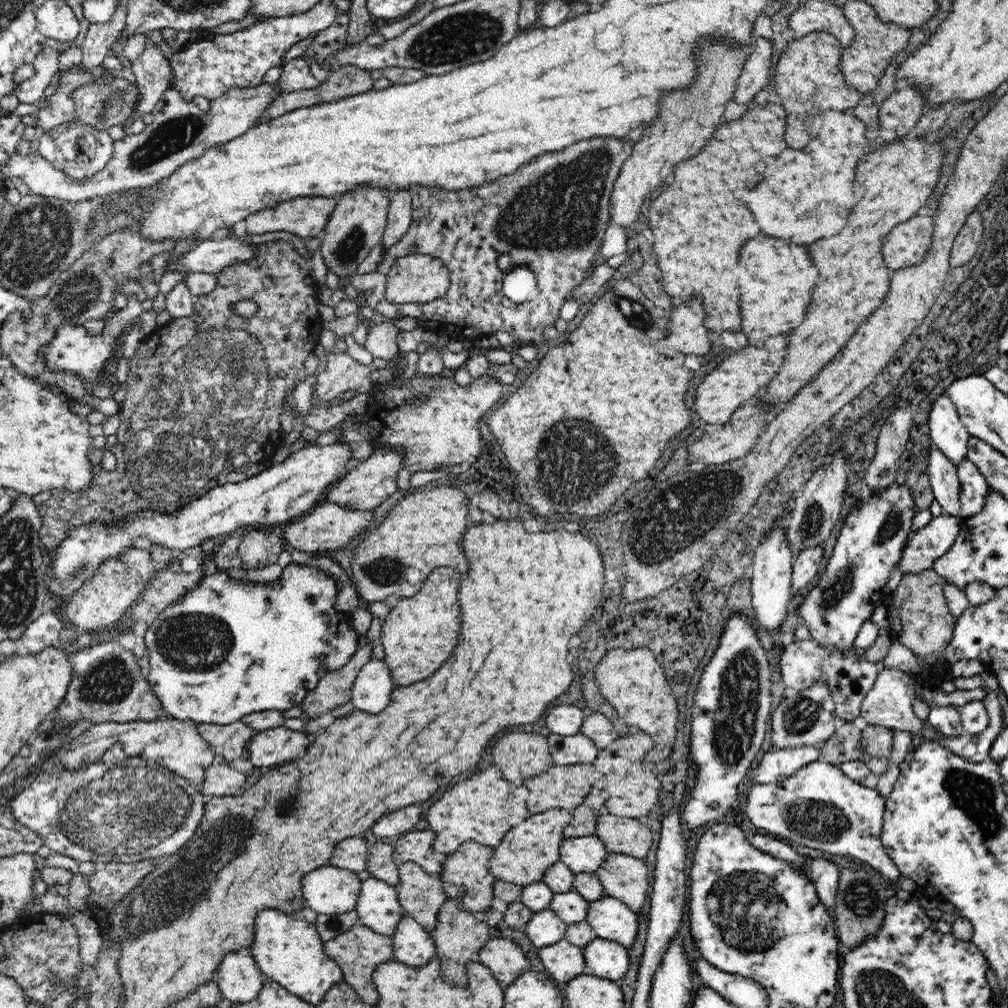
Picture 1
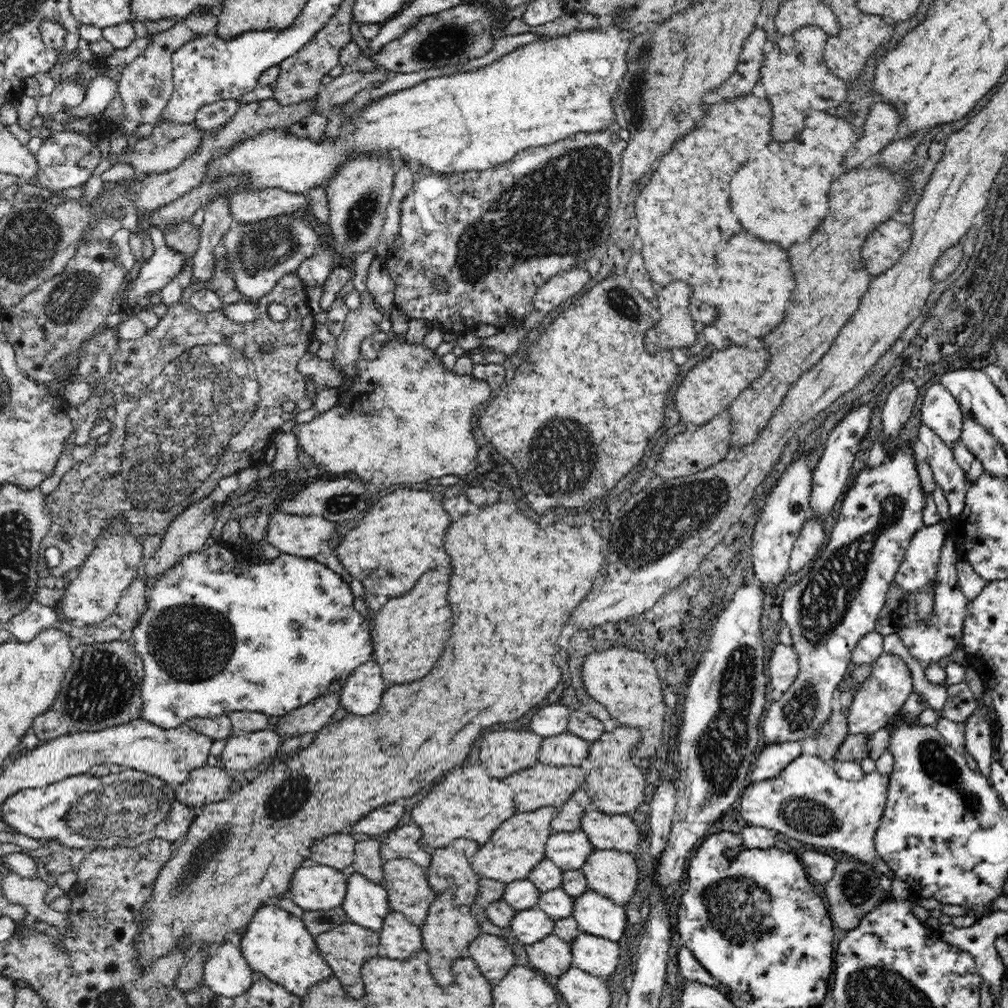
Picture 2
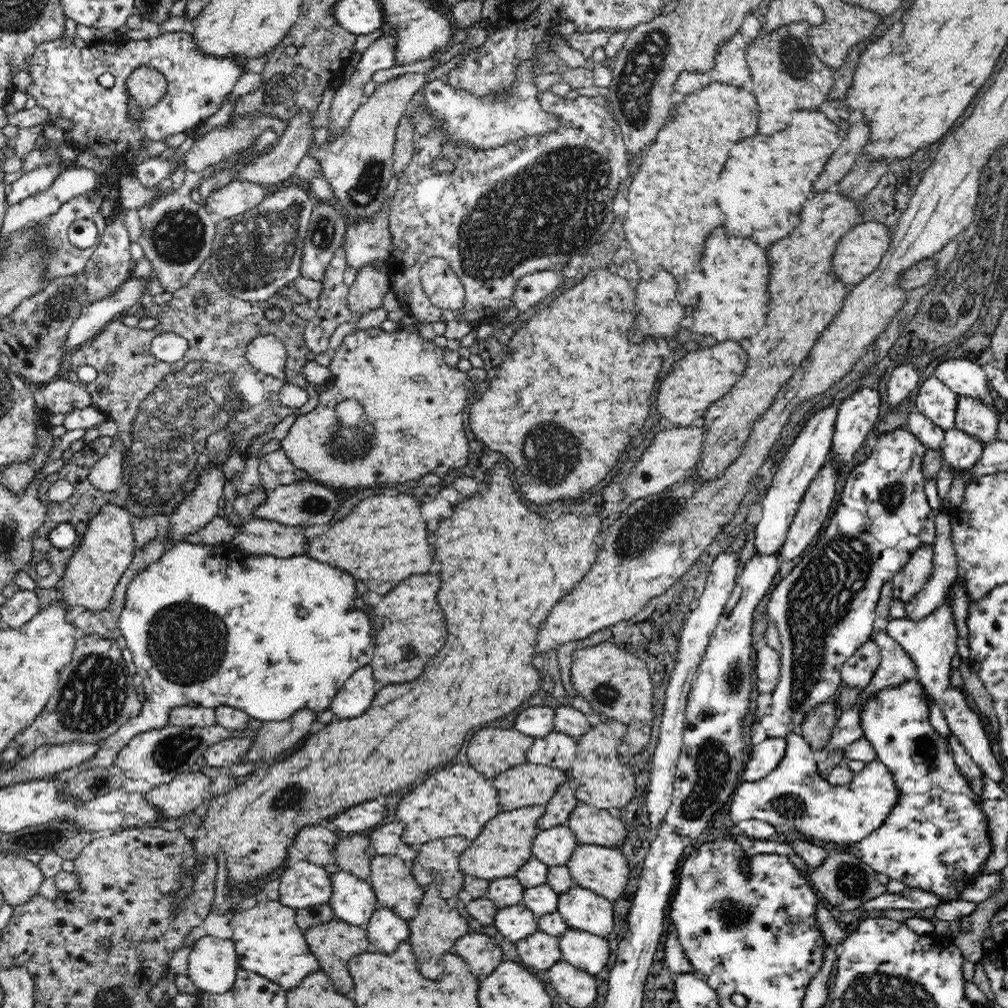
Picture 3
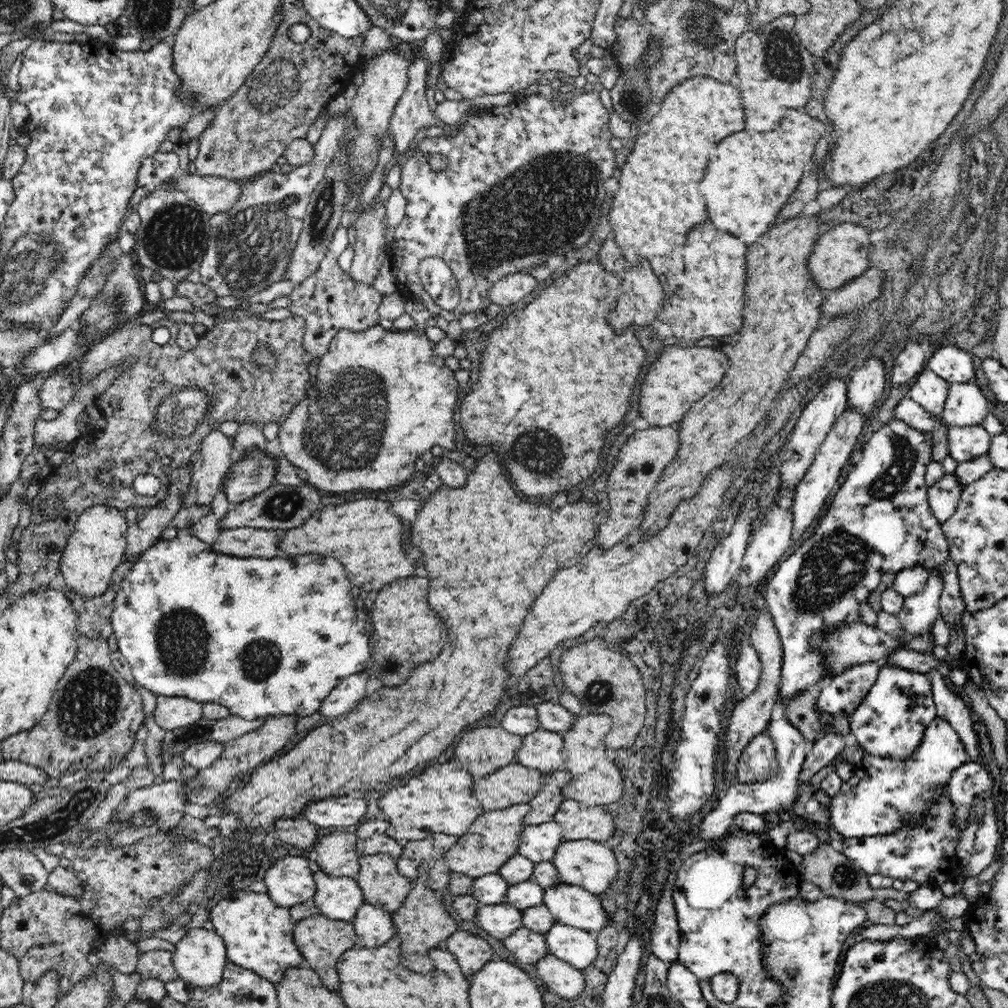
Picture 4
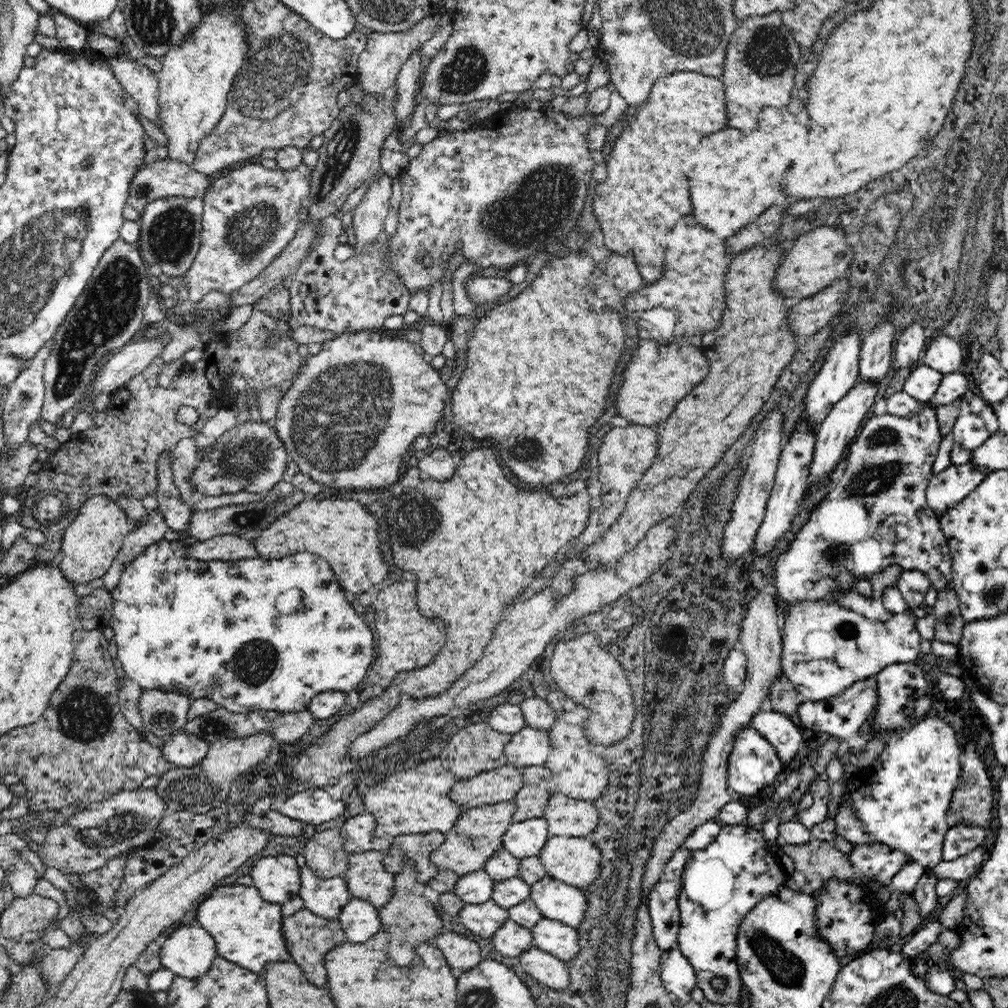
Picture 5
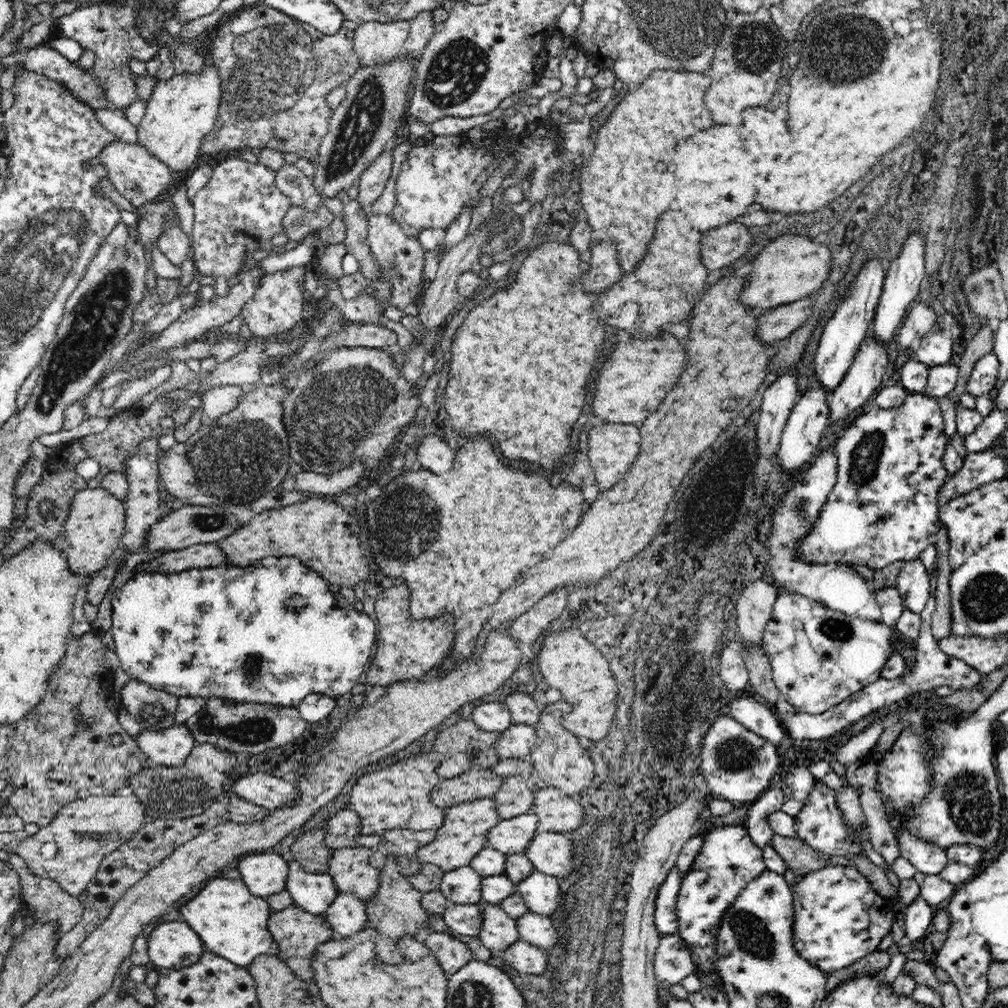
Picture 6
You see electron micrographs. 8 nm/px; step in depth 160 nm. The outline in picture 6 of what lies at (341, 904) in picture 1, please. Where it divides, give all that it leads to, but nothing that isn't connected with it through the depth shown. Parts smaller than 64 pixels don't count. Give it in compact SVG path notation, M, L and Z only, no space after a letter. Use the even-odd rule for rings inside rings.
M267 851L245 855L238 860L237 868L254 896L266 898L286 891L288 862L278 854Z

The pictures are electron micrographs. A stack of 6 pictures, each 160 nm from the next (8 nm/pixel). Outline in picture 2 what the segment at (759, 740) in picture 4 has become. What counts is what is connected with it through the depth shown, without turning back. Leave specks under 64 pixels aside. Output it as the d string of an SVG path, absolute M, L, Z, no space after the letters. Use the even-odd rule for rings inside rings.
M798 741L786 743L770 743L757 756L751 767L749 782L761 782L779 776L779 773L797 760L802 754L802 744Z

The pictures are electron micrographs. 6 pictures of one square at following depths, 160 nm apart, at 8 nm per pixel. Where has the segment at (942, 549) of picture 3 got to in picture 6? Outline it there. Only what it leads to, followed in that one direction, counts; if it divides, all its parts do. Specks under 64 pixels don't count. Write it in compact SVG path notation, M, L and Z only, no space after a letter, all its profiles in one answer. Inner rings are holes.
M781 591L774 602L762 641L782 699L808 714L826 712L878 680L895 650L894 644L905 644L905 638L896 635L896 626L846 615L786 591Z

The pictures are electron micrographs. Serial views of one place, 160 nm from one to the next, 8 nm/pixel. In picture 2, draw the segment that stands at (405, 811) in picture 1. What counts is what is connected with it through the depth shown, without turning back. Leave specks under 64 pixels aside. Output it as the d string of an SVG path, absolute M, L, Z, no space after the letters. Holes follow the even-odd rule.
M386 804L374 808L370 814L362 817L362 820L352 824L352 832L368 835L382 834L396 829L402 818L404 818L404 806Z

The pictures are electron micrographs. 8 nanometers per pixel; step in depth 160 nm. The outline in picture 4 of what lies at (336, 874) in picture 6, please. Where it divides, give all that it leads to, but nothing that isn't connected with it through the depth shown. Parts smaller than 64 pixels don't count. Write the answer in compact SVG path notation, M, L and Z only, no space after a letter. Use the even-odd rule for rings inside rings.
M381 853L361 856L360 872L355 877L362 889L364 902L396 912L404 898L412 890L412 880L398 873L396 862L391 855Z

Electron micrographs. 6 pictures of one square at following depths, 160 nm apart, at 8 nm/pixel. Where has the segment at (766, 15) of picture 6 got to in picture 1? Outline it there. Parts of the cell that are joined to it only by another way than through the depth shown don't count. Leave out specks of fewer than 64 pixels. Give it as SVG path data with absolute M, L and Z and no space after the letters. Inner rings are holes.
M812 32L794 38L784 49L774 70L775 91L786 110L786 142L790 148L800 150L818 136L822 112L846 112L856 108L861 93L852 88L840 69L840 56L845 46L832 34Z

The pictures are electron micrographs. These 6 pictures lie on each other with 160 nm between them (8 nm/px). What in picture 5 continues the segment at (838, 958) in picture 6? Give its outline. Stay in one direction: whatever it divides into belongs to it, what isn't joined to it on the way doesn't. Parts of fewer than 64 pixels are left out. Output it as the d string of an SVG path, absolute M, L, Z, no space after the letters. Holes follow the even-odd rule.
M835 878L822 885L823 892L820 890L810 895L816 899L818 935L828 941L834 955L844 962L873 947L872 936L874 936L874 928L880 917L876 917L878 912L874 912L868 903L868 898L872 896L871 891L866 886L858 886L853 882Z

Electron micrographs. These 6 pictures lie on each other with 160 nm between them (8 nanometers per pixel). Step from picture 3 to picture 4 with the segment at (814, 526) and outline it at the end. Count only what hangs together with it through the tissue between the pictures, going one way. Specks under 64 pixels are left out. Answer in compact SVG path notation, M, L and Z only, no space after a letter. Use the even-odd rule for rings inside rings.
M853 408L844 410L836 418L836 422L834 422L832 430L828 432L826 440L820 444L818 452L814 454L814 462L810 464L808 472L804 474L804 478L802 478L795 490L795 497L791 508L791 515L794 518L792 539L800 540L800 536L806 530L813 528L814 522L817 522L818 518L822 516L822 510L826 506L826 500L830 498L834 486L838 486L840 472L847 465L848 460L850 460L850 454L854 452L856 439L860 436L860 431L862 430L862 426L864 426L865 420L866 418L863 418L863 414L859 410L853 410Z

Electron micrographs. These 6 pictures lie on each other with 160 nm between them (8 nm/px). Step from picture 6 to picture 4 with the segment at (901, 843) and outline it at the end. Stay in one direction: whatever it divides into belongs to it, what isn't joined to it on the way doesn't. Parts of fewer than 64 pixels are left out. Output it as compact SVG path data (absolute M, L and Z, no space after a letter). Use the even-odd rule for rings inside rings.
M938 716L926 728L923 744L907 760L892 760L876 755L864 755L860 764L855 764L854 774L848 782L843 782L840 792L831 797L829 807L831 828L842 835L844 839L860 839L868 836L896 835L897 830L907 827L911 820L920 820L929 812L940 795L946 791L946 786L956 768L970 763L964 744L958 734L946 720Z

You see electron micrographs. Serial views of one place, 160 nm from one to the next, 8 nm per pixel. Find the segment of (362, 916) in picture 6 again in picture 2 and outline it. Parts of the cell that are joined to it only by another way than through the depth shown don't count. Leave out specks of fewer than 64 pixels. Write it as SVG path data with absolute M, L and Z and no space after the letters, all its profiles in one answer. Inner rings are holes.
M391 911L380 928L382 955L396 960L406 960L424 950L422 931L404 914Z

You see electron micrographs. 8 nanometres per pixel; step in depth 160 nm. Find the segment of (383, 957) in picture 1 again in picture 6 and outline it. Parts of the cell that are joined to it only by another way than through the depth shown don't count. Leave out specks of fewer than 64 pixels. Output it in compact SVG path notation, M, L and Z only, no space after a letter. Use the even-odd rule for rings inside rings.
M296 905L288 906L284 910L271 912L268 918L268 931L272 933L272 937L278 943L278 956L292 969L292 972L305 981L312 981L314 973L310 960L314 950L335 938L330 923L326 921L324 915L313 915L306 912L303 908Z

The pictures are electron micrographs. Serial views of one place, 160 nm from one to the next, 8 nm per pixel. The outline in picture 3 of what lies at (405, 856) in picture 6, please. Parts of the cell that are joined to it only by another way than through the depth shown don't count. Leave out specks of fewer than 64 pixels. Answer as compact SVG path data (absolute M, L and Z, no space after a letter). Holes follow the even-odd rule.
M450 836L430 840L416 846L417 859L409 865L419 885L439 885L440 896L453 901L464 888L464 876L458 866L458 859L469 848L470 841L464 837Z

